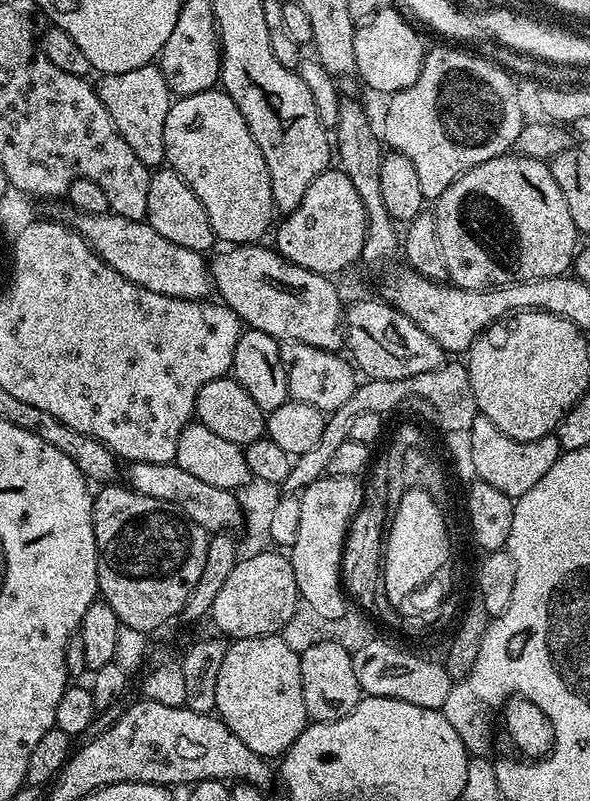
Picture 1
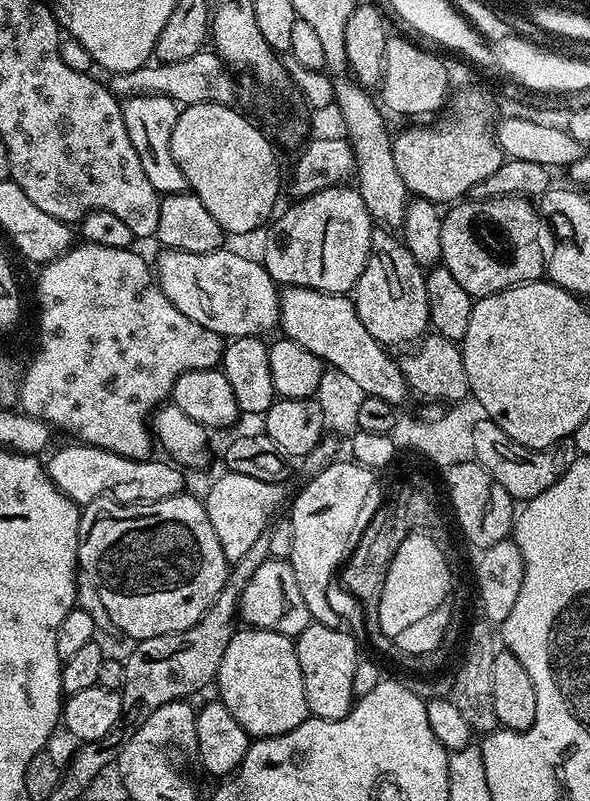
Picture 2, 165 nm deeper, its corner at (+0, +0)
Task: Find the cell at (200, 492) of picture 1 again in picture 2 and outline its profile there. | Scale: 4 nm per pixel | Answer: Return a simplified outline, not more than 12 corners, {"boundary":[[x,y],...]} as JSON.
{"boundary":[[93,444],[46,460],[77,506],[109,496],[149,504],[185,491],[167,459],[131,460]]}

